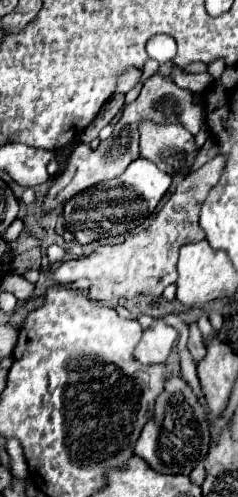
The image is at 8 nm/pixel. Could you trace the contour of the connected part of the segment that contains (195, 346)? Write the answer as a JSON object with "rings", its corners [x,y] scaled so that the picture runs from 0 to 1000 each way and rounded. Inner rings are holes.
{"rings":[[[794,652],[794,704],[819,720],[819,728],[836,728],[861,716],[861,692],[853,692],[853,676],[845,664],[828,660],[828,652]]]}

